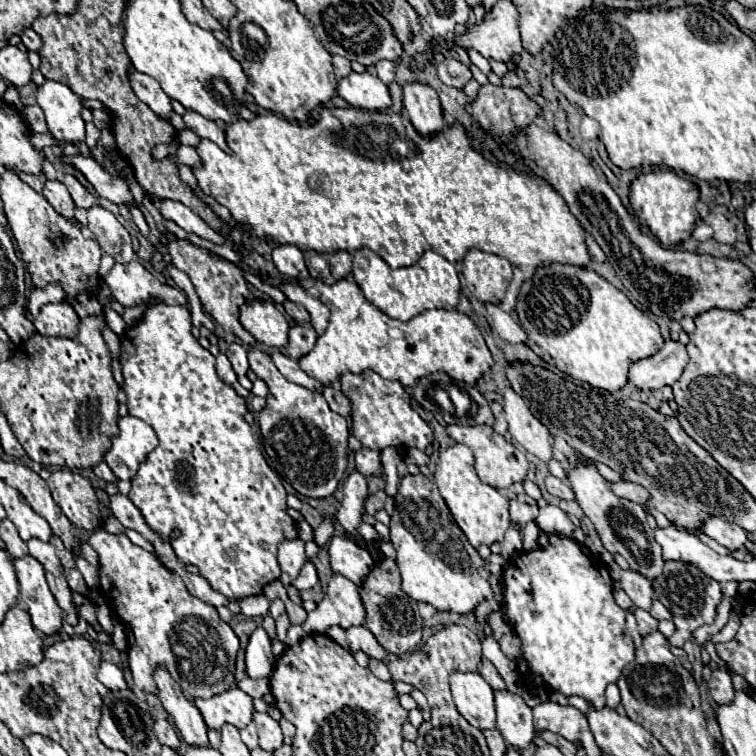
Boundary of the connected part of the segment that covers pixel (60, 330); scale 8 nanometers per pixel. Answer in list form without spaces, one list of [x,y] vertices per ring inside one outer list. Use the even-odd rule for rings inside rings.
[[[48,303],[40,309],[34,325],[40,335],[74,339],[78,335],[78,315],[70,303]]]

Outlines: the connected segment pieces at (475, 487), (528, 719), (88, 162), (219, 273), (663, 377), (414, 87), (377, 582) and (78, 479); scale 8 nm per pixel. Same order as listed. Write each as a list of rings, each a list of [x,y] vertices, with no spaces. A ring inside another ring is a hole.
[[[452,445],[440,453],[440,463],[434,473],[434,481],[444,497],[450,513],[454,515],[458,527],[464,531],[472,547],[502,543],[506,529],[510,527],[508,519],[508,499],[490,485],[484,485],[474,471],[474,455],[464,445]]]
[[[494,691],[498,731],[508,745],[516,749],[526,749],[536,737],[532,709],[526,705],[522,695],[508,691]]]
[[[78,155],[78,157],[62,157],[60,161],[62,163],[68,161],[76,169],[80,169],[86,175],[86,179],[94,185],[94,189],[98,191],[100,197],[104,197],[104,199],[108,199],[108,201],[112,201],[116,205],[126,205],[128,209],[138,207],[138,203],[134,201],[134,197],[130,193],[128,183],[122,177],[110,175],[108,171],[104,171],[94,159],[90,159],[90,157],[86,159],[86,157]]]
[[[174,239],[168,245],[168,251],[170,251],[172,263],[190,277],[190,281],[196,287],[196,293],[198,293],[198,297],[202,301],[204,311],[210,313],[222,325],[224,331],[234,333],[240,341],[244,341],[246,345],[254,347],[256,339],[238,321],[238,309],[246,301],[246,285],[248,285],[246,279],[244,279],[242,269],[238,265],[230,263],[228,259],[222,259],[222,257],[214,255],[212,251],[200,249],[200,247],[192,245],[190,241],[184,241],[184,239]]]
[[[670,339],[656,355],[632,363],[628,379],[640,391],[662,389],[664,385],[674,385],[680,379],[686,365],[688,365],[686,347]]]
[[[408,83],[404,87],[404,109],[410,115],[410,123],[414,125],[414,129],[422,135],[422,137],[432,137],[436,133],[440,133],[444,129],[444,117],[442,117],[442,107],[440,107],[440,99],[436,95],[436,91],[428,85],[422,83]]]
[[[384,557],[382,561],[378,561],[372,567],[372,573],[364,581],[360,595],[362,595],[364,607],[366,607],[366,627],[374,633],[378,643],[388,653],[404,655],[404,653],[416,649],[416,645],[420,643],[420,637],[422,637],[422,633],[420,633],[422,619],[418,615],[418,603],[414,601],[414,605],[412,605],[412,599],[408,599],[408,595],[404,595],[404,591],[400,587],[400,571],[392,559]]]
[[[58,469],[50,473],[46,483],[54,501],[74,527],[86,531],[94,531],[96,527],[100,527],[102,519],[98,497],[86,477],[82,477],[78,471],[72,473],[70,469]]]

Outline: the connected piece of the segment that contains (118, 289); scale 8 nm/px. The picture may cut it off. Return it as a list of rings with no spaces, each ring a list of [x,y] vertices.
[[[138,259],[130,263],[116,263],[104,277],[112,289],[114,299],[122,307],[138,307],[154,297],[154,303],[186,305],[188,299],[180,287],[162,283],[156,275],[146,271]]]

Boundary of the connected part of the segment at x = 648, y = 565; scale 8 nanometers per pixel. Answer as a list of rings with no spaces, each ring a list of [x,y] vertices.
[[[578,463],[576,469],[568,471],[568,483],[576,495],[576,501],[584,509],[586,517],[594,523],[604,547],[610,553],[620,553],[630,563],[632,571],[644,575],[650,581],[656,579],[662,573],[664,559],[662,559],[660,545],[654,541],[654,531],[648,527],[644,507],[638,503],[616,497],[610,491],[608,481],[592,465]]]

